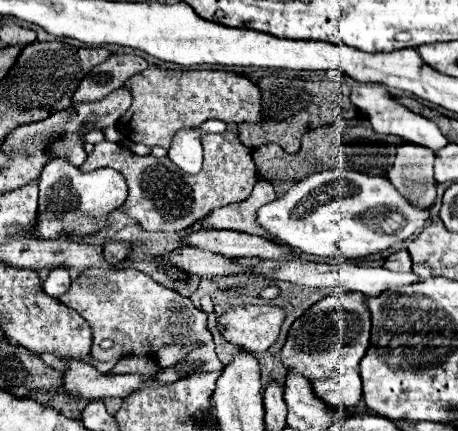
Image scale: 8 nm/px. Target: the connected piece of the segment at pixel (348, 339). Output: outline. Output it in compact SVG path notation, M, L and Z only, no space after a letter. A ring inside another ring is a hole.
M330 294L316 302L304 316L300 316L286 338L282 348L282 362L286 368L300 372L308 380L326 378L334 370L358 368L370 342L370 312L368 310L346 310L338 294Z

